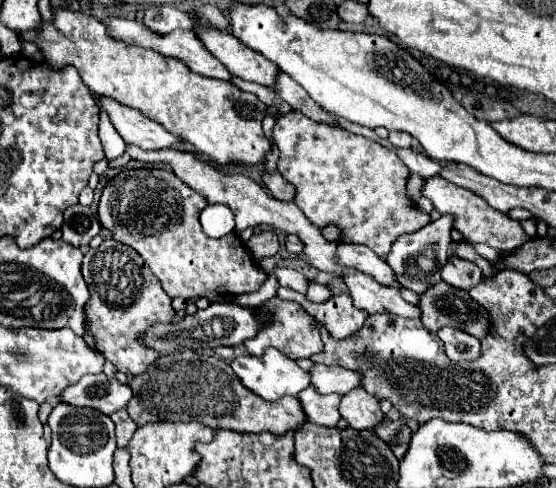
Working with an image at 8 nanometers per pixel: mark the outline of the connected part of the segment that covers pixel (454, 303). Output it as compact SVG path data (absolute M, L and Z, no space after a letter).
M441 281L439 285L435 285L427 293L423 293L419 307L421 307L421 321L431 333L437 333L441 327L455 327L455 329L461 329L465 333L471 333L477 339L483 339L493 329L493 319L487 313L487 309L483 305L479 305L469 295L469 291L457 289L445 281Z

